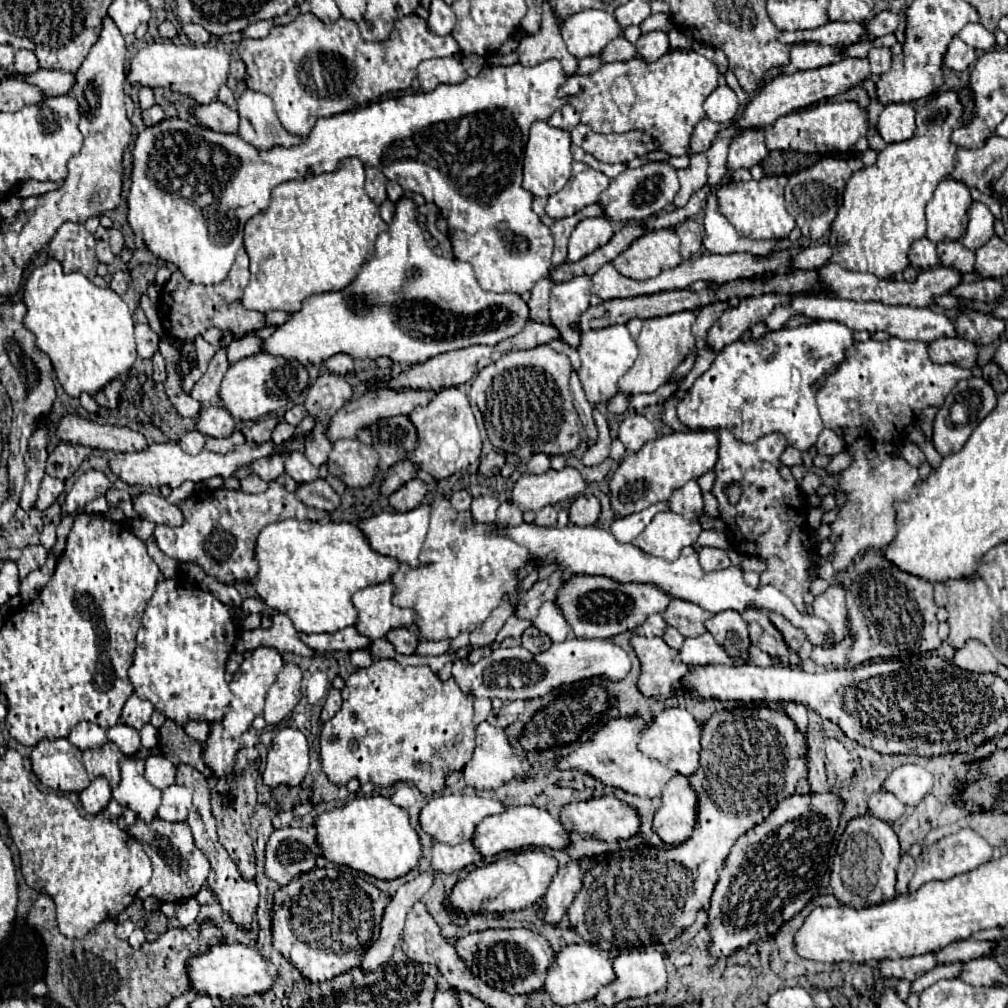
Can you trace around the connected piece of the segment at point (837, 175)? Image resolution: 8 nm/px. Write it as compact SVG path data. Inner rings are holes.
M822 158L814 166L790 176L786 192L784 192L786 208L794 216L796 226L802 230L802 236L820 240L822 236L828 234L838 214L838 208L842 206L842 194L844 194L846 182L860 168L864 168L860 158Z

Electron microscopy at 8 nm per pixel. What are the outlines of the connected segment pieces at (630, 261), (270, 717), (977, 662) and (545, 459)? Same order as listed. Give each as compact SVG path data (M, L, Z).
M672 228L648 232L612 260L614 268L632 280L654 278L664 270L676 268L680 262L680 242Z
M284 664L276 682L270 686L266 694L266 706L264 706L266 724L276 726L288 714L292 714L294 706L300 700L300 682L302 682L300 668L294 664Z
M968 640L964 648L956 650L954 664L970 672L996 672L998 668L998 662L990 654L990 650L978 640Z
M534 454L528 462L528 472L530 474L544 474L550 470L550 456L548 454Z

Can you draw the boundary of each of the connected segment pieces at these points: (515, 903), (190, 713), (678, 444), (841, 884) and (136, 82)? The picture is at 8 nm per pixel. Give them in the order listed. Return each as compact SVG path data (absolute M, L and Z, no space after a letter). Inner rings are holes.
M549 848L516 851L506 858L472 870L464 880L460 880L454 886L448 902L454 910L464 914L480 914L480 912L504 914L512 910L522 910L542 900L556 872L558 872L558 860L552 856Z
M180 576L160 582L136 634L134 662L128 670L134 692L150 700L156 710L178 726L186 720L220 720L232 698L224 680L224 666L234 640L236 624L230 616L230 606Z
M696 430L696 432L672 432L646 442L642 450L624 458L610 480L610 502L620 514L634 514L646 506L668 500L676 488L682 488L690 480L698 480L702 474L710 472L718 460L718 432L716 430Z
M872 814L852 818L842 834L830 874L834 896L852 908L866 908L894 898L896 866L900 860L900 844L892 826Z
M152 42L138 50L138 54L130 60L126 80L130 86L136 88L168 88L172 92L180 92L182 96L196 100L198 104L208 104L218 98L218 88L228 78L230 62L230 54L216 46L176 46L170 42Z

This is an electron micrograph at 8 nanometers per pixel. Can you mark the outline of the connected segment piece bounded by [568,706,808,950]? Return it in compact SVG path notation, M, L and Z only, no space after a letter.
M766 706L716 712L702 726L700 768L688 776L688 782L698 796L698 818L692 836L672 850L640 846L598 856L594 864L588 866L584 886L568 908L570 926L584 940L600 946L602 950L642 948L674 940L696 920L698 910L708 910L710 896L718 882L718 872L734 842L758 822L766 820L784 798L792 796L798 780L806 774L806 740L804 734L798 734L798 728L790 718L786 718L786 714Z

